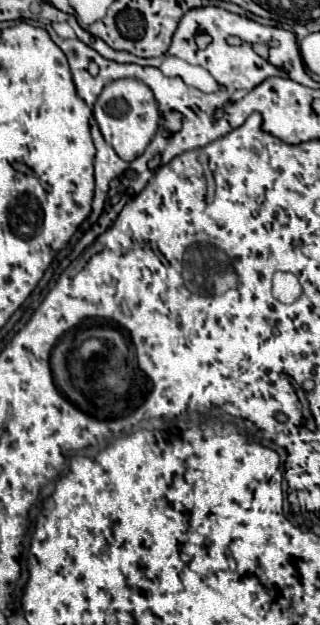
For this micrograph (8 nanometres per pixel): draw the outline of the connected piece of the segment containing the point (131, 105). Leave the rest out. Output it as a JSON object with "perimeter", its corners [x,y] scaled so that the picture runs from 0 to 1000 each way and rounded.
{"perimeter":[[[381,125],[381,128],[356,128],[356,131],[331,134],[294,166],[294,189],[313,202],[325,224],[394,259],[419,256],[425,250],[438,250],[456,240],[456,234],[481,221],[481,214],[494,208],[494,195],[500,195],[494,166],[481,160],[481,150],[469,147],[469,141],[450,131],[438,131],[425,125]]]}

